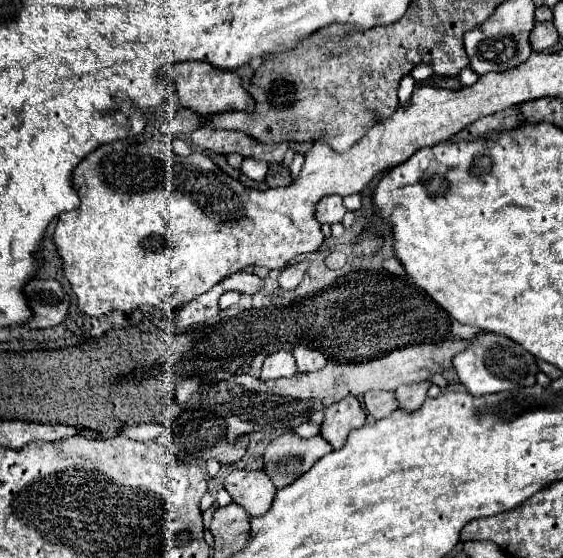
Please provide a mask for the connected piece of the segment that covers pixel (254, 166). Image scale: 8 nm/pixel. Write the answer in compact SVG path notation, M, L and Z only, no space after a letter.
M245 159L241 165L241 173L253 181L265 181L269 165L263 161L253 161L253 159Z

